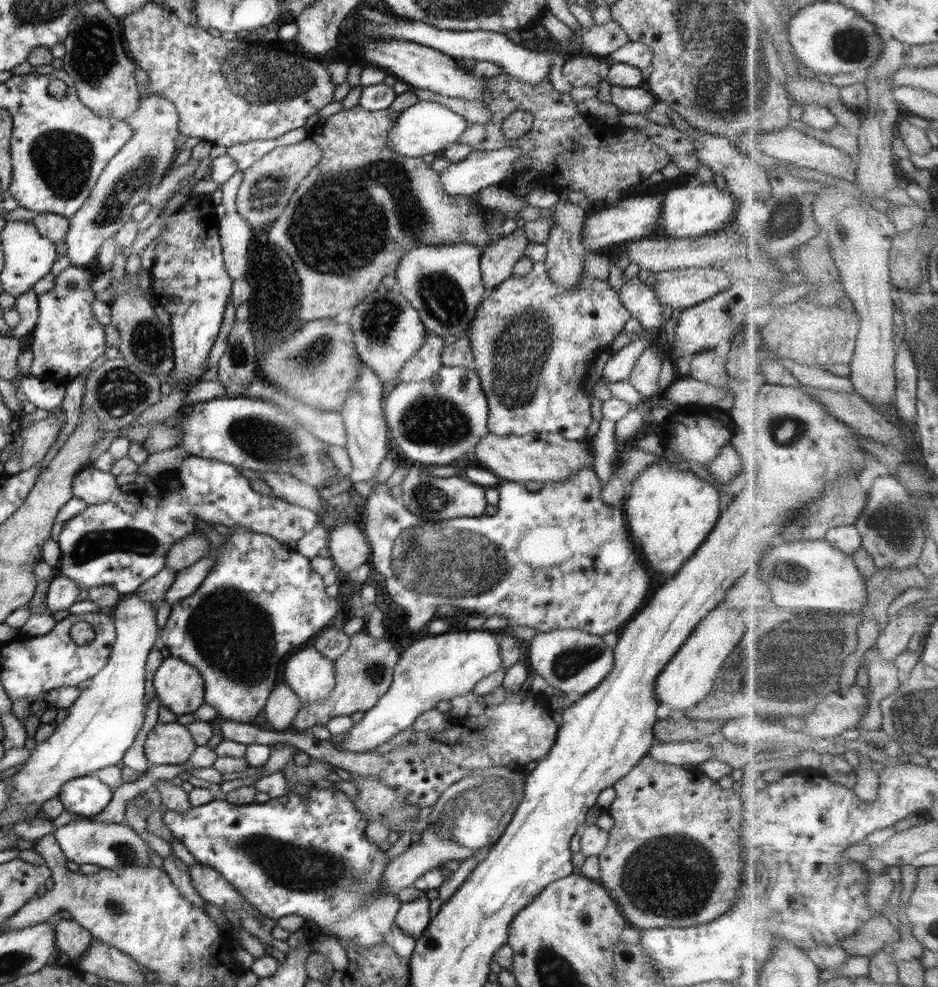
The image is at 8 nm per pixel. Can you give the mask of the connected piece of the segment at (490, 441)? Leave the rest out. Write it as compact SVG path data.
M490 431L480 438L472 451L474 460L502 481L525 483L533 480L539 484L555 483L568 479L584 467L593 467L592 450L586 442L568 440L560 433L531 432L524 436L498 436Z

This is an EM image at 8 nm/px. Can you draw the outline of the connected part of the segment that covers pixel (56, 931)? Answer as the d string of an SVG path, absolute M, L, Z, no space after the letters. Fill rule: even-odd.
M58 919L51 926L52 935L56 940L56 947L62 952L66 952L68 956L77 959L86 949L90 949L93 936L88 930L79 926L73 919Z

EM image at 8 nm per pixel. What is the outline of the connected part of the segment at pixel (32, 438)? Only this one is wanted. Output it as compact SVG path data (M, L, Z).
M59 407L50 410L49 413L56 413L56 411L60 413L60 416L48 416L28 425L22 431L22 443L21 448L19 448L20 472L34 468L55 444L60 431L62 411L66 412L64 408Z

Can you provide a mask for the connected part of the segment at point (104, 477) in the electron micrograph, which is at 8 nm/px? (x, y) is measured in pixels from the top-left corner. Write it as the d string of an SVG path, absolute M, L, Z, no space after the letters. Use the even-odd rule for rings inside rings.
M92 466L82 469L72 481L73 496L84 500L87 505L106 502L118 490L116 476Z

